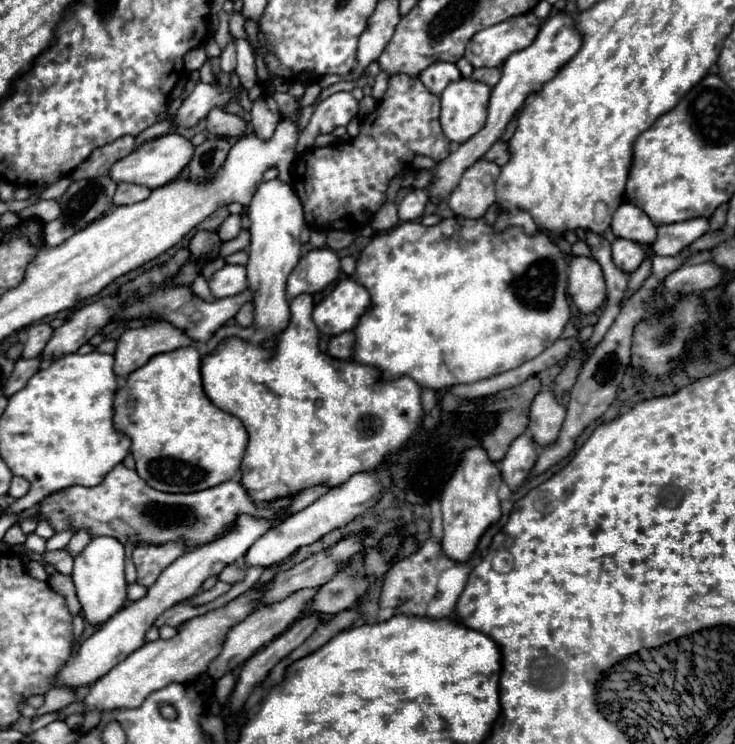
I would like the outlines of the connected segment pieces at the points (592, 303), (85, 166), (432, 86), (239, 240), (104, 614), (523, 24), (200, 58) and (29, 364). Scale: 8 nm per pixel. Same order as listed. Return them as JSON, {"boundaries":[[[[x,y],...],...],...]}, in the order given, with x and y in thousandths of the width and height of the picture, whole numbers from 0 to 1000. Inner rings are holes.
{"boundaries":[[[[781,345],[773,362],[773,397],[792,423],[811,421],[824,405],[824,380],[816,356],[800,345]]],[[[169,181],[169,184],[163,184],[163,187],[152,190],[152,192],[131,200],[106,227],[101,227],[98,241],[101,243],[106,243],[106,241],[128,241],[133,235],[147,233],[147,227],[158,216],[174,211],[174,206],[182,203],[182,192],[185,192],[185,187],[180,181]]],[[[590,85],[571,98],[571,109],[590,128],[599,128],[610,112],[623,106],[626,106],[626,95],[618,85]]],[[[331,308],[325,316],[310,325],[306,325],[299,336],[299,344],[307,345],[324,337],[333,335],[340,327],[340,312]]],[[[128,722],[120,735],[101,751],[98,778],[112,813],[114,835],[125,843],[144,837],[171,810],[171,778],[169,778],[169,733],[155,722]]],[[[713,17],[707,23],[694,23],[683,31],[650,42],[637,63],[634,79],[650,90],[680,90],[699,69],[710,69],[724,60],[732,47],[735,26],[727,17]]],[[[267,63],[250,74],[250,90],[253,95],[269,95],[280,85],[280,79],[283,77],[278,71],[278,63]]],[[[49,480],[49,483],[24,483],[16,504],[8,512],[8,520],[5,520],[3,531],[5,534],[16,534],[22,526],[27,526],[38,515],[38,509],[52,499],[54,488],[57,488],[57,480]]]]}

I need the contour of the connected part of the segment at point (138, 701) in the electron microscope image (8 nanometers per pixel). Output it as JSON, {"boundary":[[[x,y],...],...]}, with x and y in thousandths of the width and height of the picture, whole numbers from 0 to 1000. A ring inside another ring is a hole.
{"boundary":[[[340,792],[337,797],[327,800],[324,805],[313,808],[302,819],[291,819],[275,829],[264,829],[250,837],[250,845],[223,862],[212,859],[204,864],[196,864],[190,872],[185,872],[180,880],[174,880],[169,888],[163,888],[150,905],[144,905],[139,913],[133,913],[120,934],[114,937],[117,956],[133,953],[133,956],[161,956],[161,953],[185,953],[196,945],[201,934],[207,934],[215,926],[223,926],[231,918],[261,918],[275,907],[283,897],[283,891],[299,878],[302,862],[310,851],[310,845],[329,832],[335,832],[348,819],[354,792]]]}

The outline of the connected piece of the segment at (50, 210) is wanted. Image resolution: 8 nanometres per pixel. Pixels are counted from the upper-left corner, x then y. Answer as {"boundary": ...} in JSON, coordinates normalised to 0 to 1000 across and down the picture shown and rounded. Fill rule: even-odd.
{"boundary":[[[54,267],[52,273],[46,273],[38,281],[33,281],[33,284],[24,286],[24,292],[54,292],[60,300],[73,297],[82,289],[84,289],[84,284],[82,284],[82,276],[79,276],[76,267],[68,267],[68,270]]]}

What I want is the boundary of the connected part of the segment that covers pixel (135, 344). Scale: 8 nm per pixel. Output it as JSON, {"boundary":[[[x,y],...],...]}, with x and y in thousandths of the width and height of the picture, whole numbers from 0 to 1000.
{"boundary":[[[223,431],[199,437],[199,440],[171,442],[158,458],[155,501],[163,509],[171,509],[177,501],[199,491],[204,480],[220,472],[237,472],[253,464],[264,464],[264,458],[253,453],[245,442]]]}

